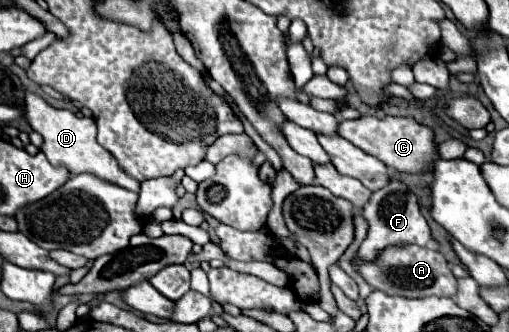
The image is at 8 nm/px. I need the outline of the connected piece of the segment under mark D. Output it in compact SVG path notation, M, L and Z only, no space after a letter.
M27 93L25 95L25 113L27 113L27 121L29 125L43 137L43 153L47 155L51 165L61 165L67 167L67 171L71 175L79 175L79 173L91 173L107 183L125 187L129 191L139 193L139 181L131 179L121 167L117 167L115 157L97 143L95 135L97 135L97 125L91 117L77 117L75 113L67 111L67 109L55 109L51 105L47 105L41 97Z

